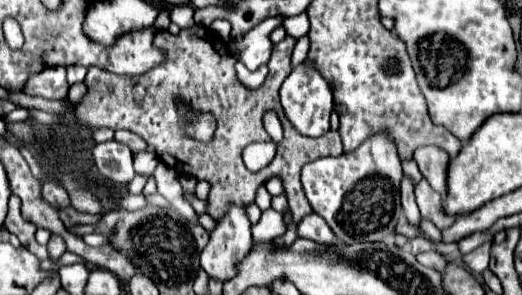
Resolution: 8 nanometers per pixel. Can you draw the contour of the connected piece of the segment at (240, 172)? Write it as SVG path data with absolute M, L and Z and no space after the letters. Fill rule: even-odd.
M193 25L191 29L183 29L177 37L173 37L169 31L157 31L155 45L167 53L167 59L163 65L139 77L119 77L99 67L89 67L85 77L89 93L77 107L79 123L87 123L93 129L109 127L113 131L127 129L131 133L137 133L141 139L157 149L157 157L167 167L175 167L179 175L193 175L199 181L207 181L211 185L207 195L207 213L217 221L225 215L225 205L229 201L237 201L239 205L247 207L255 199L257 187L273 175L279 175L283 179L285 195L295 223L299 223L303 215L311 213L307 197L303 197L299 173L305 163L311 163L325 155L341 155L343 143L337 131L329 131L317 139L305 137L297 133L297 129L293 129L293 125L285 117L285 111L279 103L279 87L281 81L285 81L285 77L291 73L289 61L295 41L291 37L285 37L274 45L268 63L269 75L257 91L247 89L237 79L235 57L229 53L221 37L217 37L211 29ZM177 99L183 99L191 109L211 111L217 117L219 125L211 143L193 141L181 133L181 119L177 117L175 107ZM267 109L277 111L285 135L283 141L277 143L275 159L257 173L251 173L243 165L241 151L251 143L271 141L261 123L261 117Z

